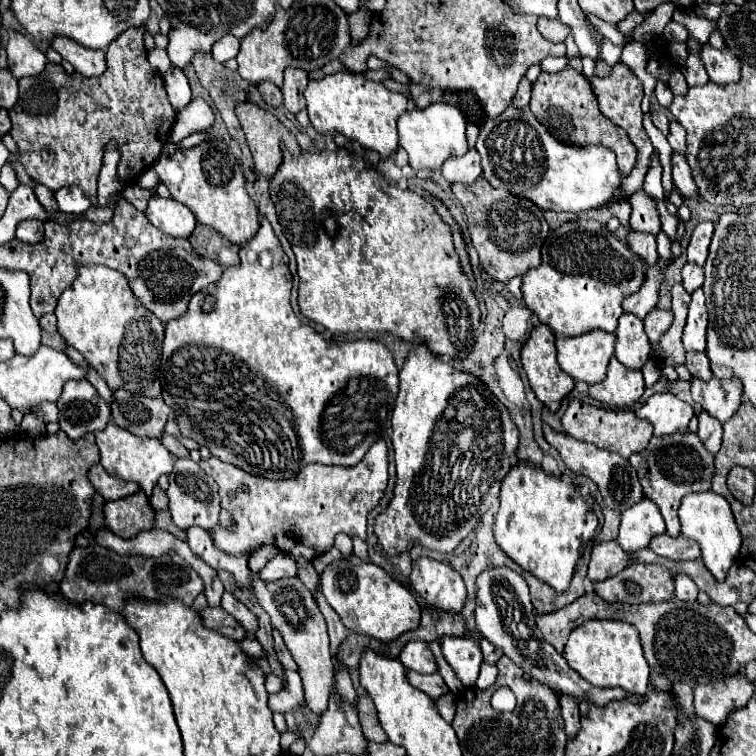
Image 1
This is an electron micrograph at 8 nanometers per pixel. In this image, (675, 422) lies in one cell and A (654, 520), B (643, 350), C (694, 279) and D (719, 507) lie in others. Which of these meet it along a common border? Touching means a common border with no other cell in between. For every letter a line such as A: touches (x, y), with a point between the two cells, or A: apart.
A: apart
B: apart
C: apart
D: apart

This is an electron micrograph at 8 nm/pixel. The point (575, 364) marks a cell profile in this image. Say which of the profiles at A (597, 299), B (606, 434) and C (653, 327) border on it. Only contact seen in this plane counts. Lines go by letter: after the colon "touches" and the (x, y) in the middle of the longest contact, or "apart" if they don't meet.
A: touches (586, 332)
B: apart
C: apart

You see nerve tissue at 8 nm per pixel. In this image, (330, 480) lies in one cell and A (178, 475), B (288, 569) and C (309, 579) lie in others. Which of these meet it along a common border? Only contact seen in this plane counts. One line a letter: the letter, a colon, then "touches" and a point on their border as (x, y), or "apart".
A: touches (214, 481)
B: touches (288, 553)
C: touches (304, 558)

